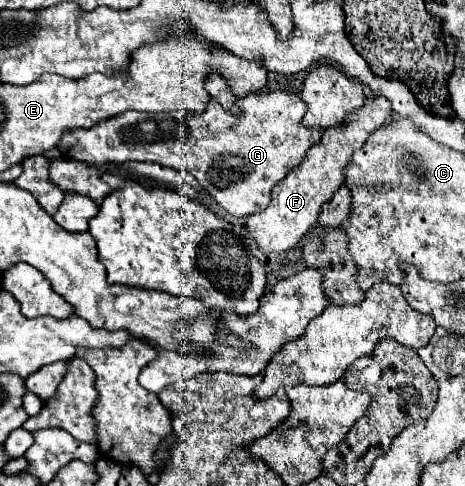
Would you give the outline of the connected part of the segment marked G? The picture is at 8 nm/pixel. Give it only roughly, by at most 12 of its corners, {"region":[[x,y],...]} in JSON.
{"region":[[253,92],[233,116],[107,118],[63,134],[89,166],[191,172],[235,218],[321,138],[299,94]]}

